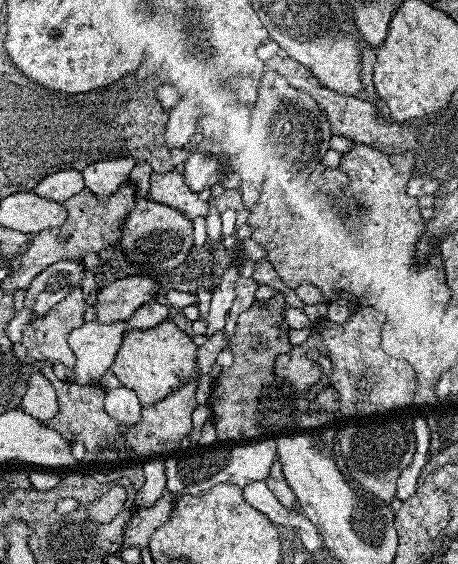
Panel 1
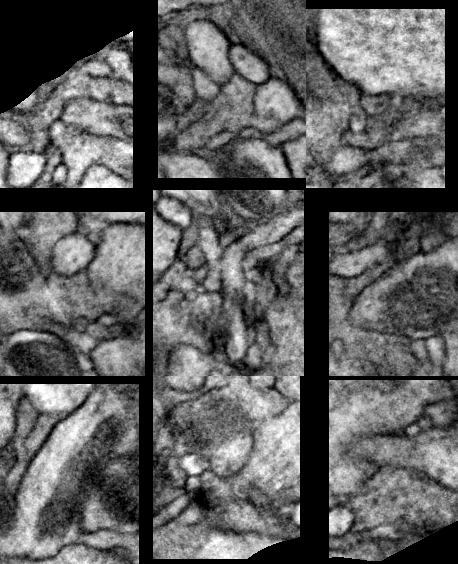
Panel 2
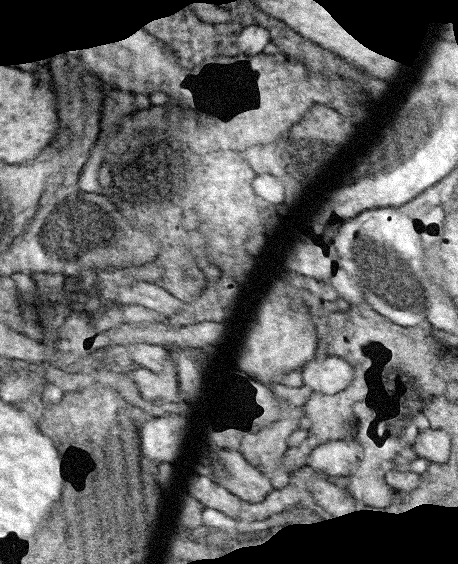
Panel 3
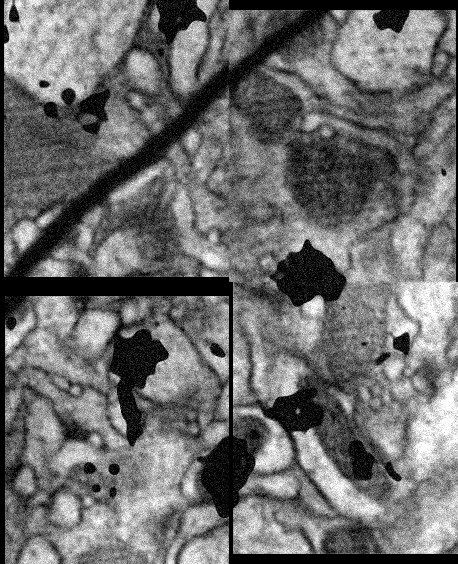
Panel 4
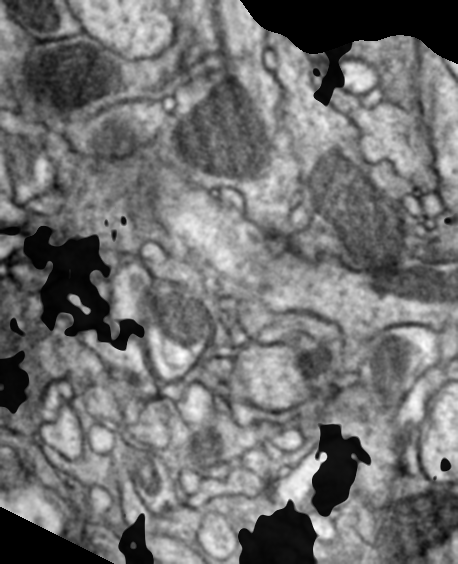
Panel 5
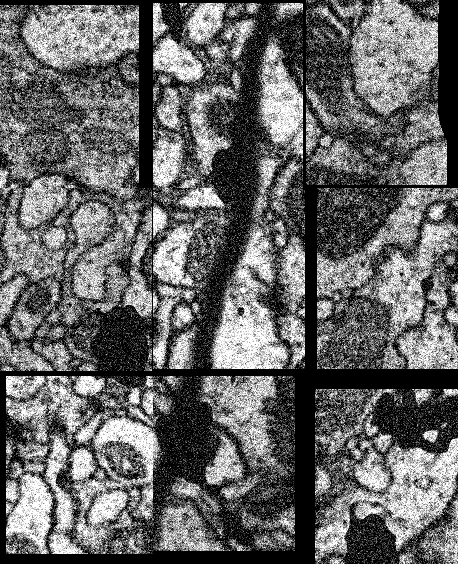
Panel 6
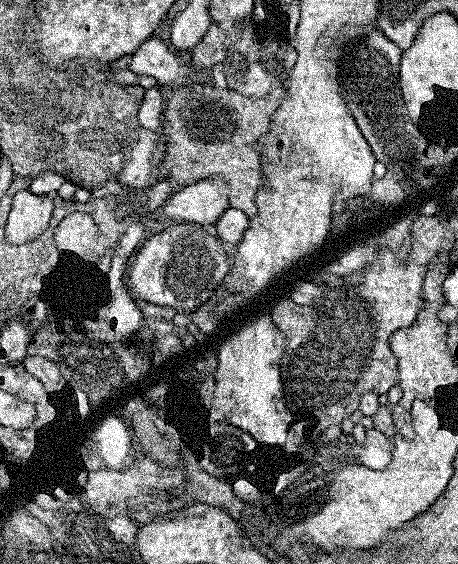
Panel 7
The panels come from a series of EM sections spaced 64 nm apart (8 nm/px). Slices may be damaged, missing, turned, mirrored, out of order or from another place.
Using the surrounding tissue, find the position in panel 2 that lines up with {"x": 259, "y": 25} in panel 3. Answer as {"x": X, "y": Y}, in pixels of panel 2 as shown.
{"x": 337, "y": 536}

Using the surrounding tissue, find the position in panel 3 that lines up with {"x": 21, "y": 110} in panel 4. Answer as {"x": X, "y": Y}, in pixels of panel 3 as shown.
{"x": 67, "y": 513}

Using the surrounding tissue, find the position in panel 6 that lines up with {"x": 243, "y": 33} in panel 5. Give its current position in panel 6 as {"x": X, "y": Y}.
{"x": 426, "y": 177}

